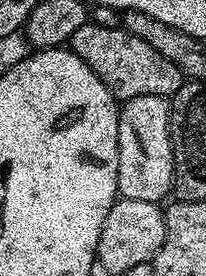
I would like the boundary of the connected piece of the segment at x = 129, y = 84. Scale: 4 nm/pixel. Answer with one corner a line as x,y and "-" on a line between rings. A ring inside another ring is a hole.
88,22
73,30
69,47
81,62
85,62
85,66
89,66
89,70
93,70
93,74
97,74
97,78
101,78
101,82
105,82
111,95
119,102
138,96
170,98
185,82
183,71
173,66
169,58
157,54
153,46
141,42
137,34
129,34
123,28
110,29

